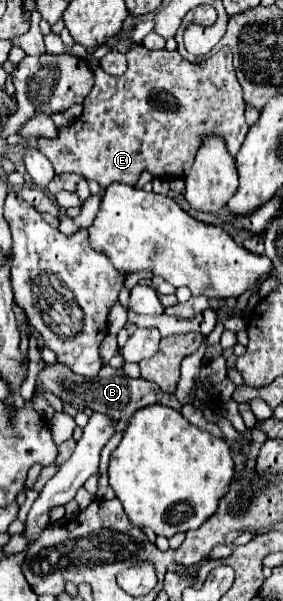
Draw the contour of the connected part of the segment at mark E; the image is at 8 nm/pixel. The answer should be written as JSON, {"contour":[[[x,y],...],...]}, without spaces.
{"contour":[[[134,46],[126,56],[128,70],[122,76],[110,76],[102,68],[94,72],[96,84],[86,96],[84,112],[76,122],[60,126],[54,138],[38,140],[38,150],[52,162],[56,174],[78,172],[86,180],[96,180],[100,188],[106,188],[112,182],[134,186],[144,170],[152,172],[156,178],[184,178],[194,164],[204,134],[224,136],[230,154],[238,154],[248,126],[244,120],[242,88],[236,80],[228,46],[222,46],[214,56],[196,64],[184,60],[178,52],[146,50],[144,46]]]}

